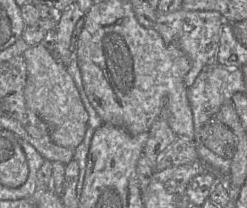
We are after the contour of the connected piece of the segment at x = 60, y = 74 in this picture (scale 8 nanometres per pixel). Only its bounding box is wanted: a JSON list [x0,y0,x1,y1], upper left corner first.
[22,43,88,150]

